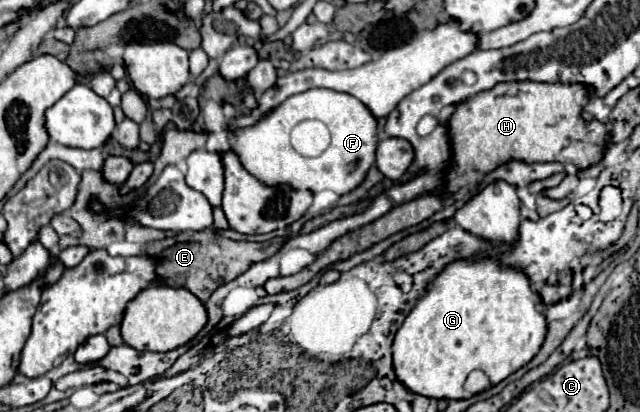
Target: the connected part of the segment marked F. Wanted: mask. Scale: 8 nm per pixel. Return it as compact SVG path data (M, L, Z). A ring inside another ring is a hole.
M314 88L290 96L276 110L268 112L258 124L250 128L210 134L206 150L208 152L234 150L242 166L268 186L290 184L296 190L312 190L312 192L332 190L336 194L346 194L364 180L368 168L374 164L376 142L378 142L376 118L358 98L328 88ZM308 118L322 120L332 134L330 146L318 158L304 158L290 144L292 128Z

